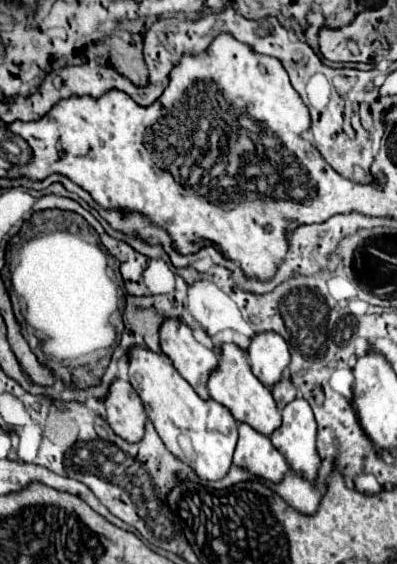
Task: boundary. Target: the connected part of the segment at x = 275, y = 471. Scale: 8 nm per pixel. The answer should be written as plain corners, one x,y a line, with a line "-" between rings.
247,424
239,426
239,442
235,448
235,456
233,456
233,464
251,472
257,478
269,480
269,482
281,482
285,478
285,474
289,472
289,464
283,458
283,454
279,450
275,450
275,446
271,446
271,440
263,434
259,434
257,430
253,430

